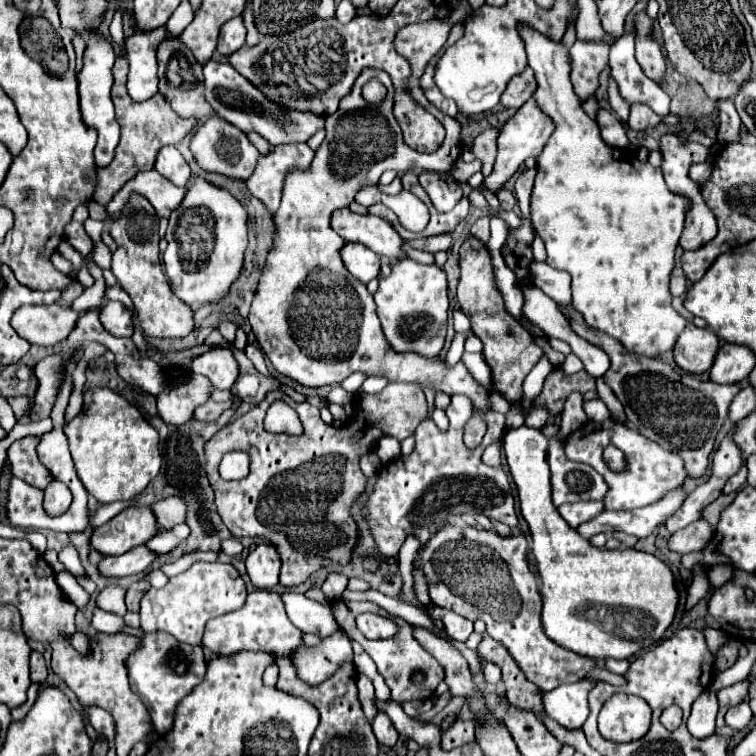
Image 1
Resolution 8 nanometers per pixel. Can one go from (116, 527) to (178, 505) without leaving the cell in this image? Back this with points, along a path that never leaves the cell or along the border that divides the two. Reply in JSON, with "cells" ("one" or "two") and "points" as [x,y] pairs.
{"cells":"two","points":[[151,507],[153,514],[155,514],[155,516],[157,517],[157,522],[159,526]]}

